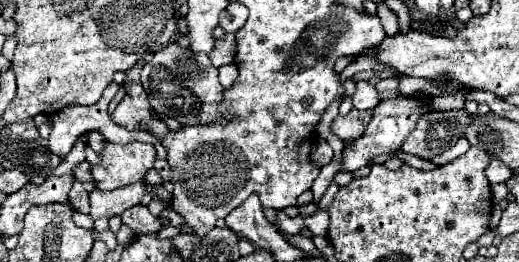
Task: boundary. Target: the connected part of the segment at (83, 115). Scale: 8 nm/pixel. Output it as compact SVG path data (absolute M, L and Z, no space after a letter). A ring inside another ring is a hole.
M112 81L112 83L104 89L104 95L100 97L98 103L88 105L88 107L86 107L86 105L80 105L80 107L64 107L62 111L54 113L54 115L52 115L52 121L54 121L54 125L52 125L52 133L50 133L50 139L46 141L48 149L50 149L52 153L64 157L64 155L68 155L68 151L72 149L72 145L74 145L84 133L88 133L88 131L100 131L110 143L120 143L120 145L128 145L128 143L134 143L134 141L152 143L157 151L157 156L161 159L165 159L166 149L164 149L160 141L158 141L154 135L150 135L150 133L132 133L132 131L128 131L128 129L124 129L124 127L120 127L120 125L116 125L116 123L110 121L110 115L108 115L108 103L114 99L114 95L116 95L118 91L120 91L120 85Z

